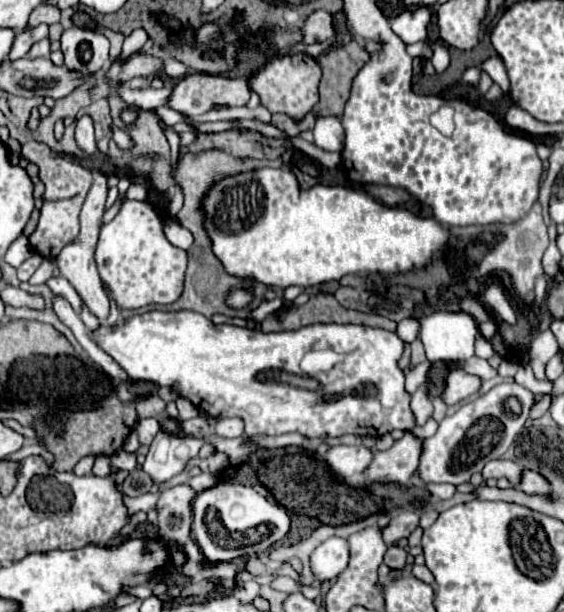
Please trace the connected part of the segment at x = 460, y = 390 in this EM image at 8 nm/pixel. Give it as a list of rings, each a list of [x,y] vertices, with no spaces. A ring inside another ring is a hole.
[[[455,368],[449,372],[447,380],[445,380],[445,390],[443,390],[443,402],[447,406],[453,406],[461,400],[465,400],[467,396],[475,394],[481,386],[481,380],[477,376],[467,374],[463,368]]]

